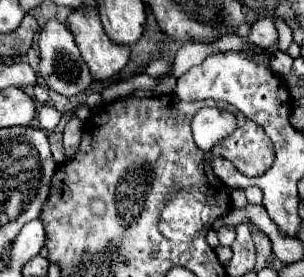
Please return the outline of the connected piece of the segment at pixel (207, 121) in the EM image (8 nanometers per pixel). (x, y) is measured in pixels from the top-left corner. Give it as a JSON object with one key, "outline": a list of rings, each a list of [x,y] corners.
{"outline":[[[201,108],[193,118],[193,140],[199,138],[197,148],[203,152],[211,152],[213,144],[221,142],[233,130],[235,130],[235,116],[225,110]]]}

